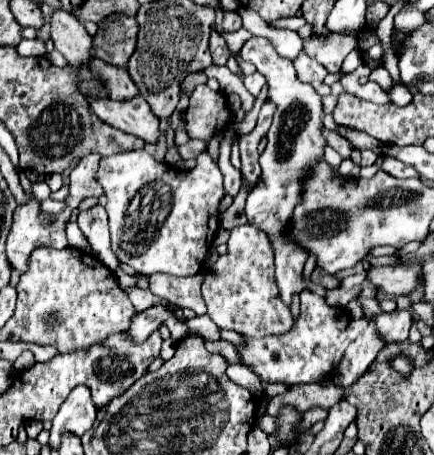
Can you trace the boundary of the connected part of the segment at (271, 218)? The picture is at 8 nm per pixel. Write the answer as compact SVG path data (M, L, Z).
M250 37L242 45L238 55L242 55L242 61L254 63L258 73L262 73L266 77L268 99L272 103L276 103L276 107L278 107L274 113L272 127L266 133L268 145L266 145L264 153L260 155L262 183L248 193L246 217L248 217L250 225L260 227L262 231L266 231L270 235L270 241L274 243L274 251L276 251L276 285L280 289L280 299L286 305L290 305L292 297L306 289L306 283L302 279L302 267L304 267L308 253L304 249L300 249L298 245L290 243L284 237L284 229L290 221L292 209L300 201L302 175L308 169L312 169L318 159L322 159L322 147L326 145L324 137L320 135L322 103L320 103L320 95L308 83L300 83L296 79L292 61L280 57L268 39Z

